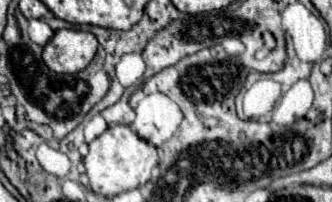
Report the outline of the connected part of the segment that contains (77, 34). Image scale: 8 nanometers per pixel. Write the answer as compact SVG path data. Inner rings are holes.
M64 28L54 34L54 38L44 46L42 60L52 72L58 74L72 74L84 70L94 54L96 54L98 40L92 32Z

